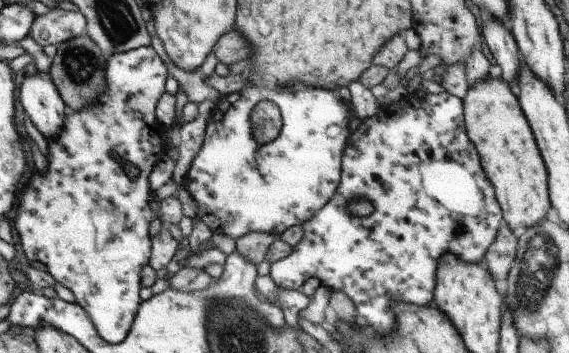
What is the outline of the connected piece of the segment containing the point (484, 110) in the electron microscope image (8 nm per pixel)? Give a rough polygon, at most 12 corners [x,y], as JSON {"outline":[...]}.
{"outline":[[486,75],[463,125],[502,223],[550,208],[546,169],[514,86]]}

